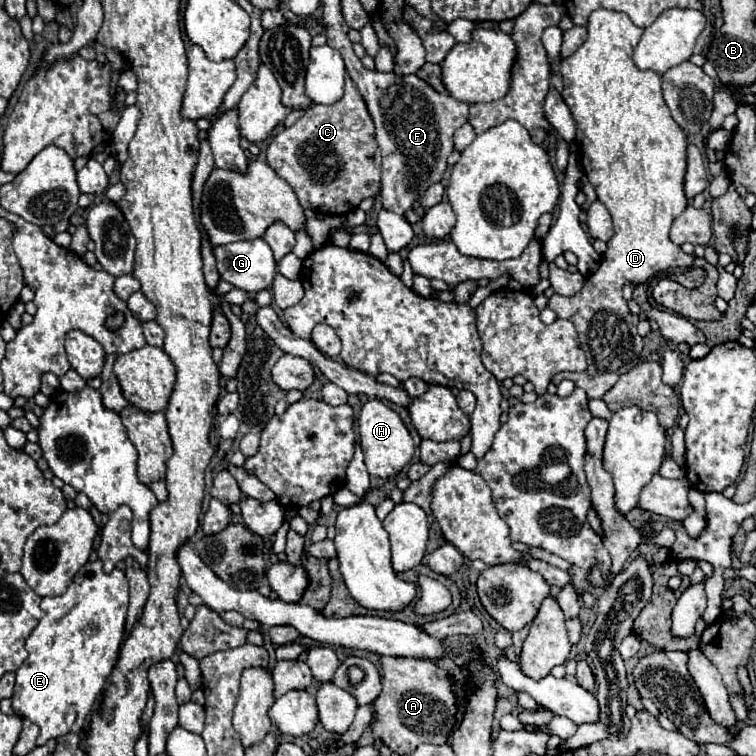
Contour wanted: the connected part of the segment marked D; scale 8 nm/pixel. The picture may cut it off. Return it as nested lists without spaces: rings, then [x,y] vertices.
[[[597,10],[591,12],[587,22],[587,40],[581,48],[561,60],[559,72],[563,76],[563,100],[571,108],[577,120],[577,144],[581,148],[581,166],[595,188],[597,198],[607,206],[613,216],[615,234],[607,242],[607,250],[601,258],[601,266],[597,272],[587,276],[581,292],[575,296],[551,296],[549,308],[559,316],[567,318],[575,324],[581,346],[587,354],[587,370],[585,372],[559,372],[553,376],[553,384],[561,380],[573,380],[575,386],[587,392],[587,398],[603,398],[603,394],[613,388],[621,374],[629,372],[641,360],[643,338],[637,334],[637,316],[629,312],[625,300],[621,296],[621,288],[625,282],[641,284],[653,274],[669,268],[689,268],[695,260],[693,254],[685,254],[677,244],[669,240],[669,228],[673,220],[687,208],[687,198],[683,192],[685,178],[685,158],[687,158],[687,136],[679,128],[679,124],[671,118],[667,104],[661,94],[661,76],[653,70],[639,70],[633,64],[633,46],[637,46],[643,28],[635,26],[631,18],[623,12],[615,10]]]

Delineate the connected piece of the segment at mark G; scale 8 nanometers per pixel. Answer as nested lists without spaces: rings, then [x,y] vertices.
[[[253,238],[253,240],[239,240],[223,246],[213,246],[215,262],[217,262],[217,272],[221,280],[229,282],[231,286],[247,292],[247,294],[257,294],[259,290],[267,290],[273,284],[273,278],[277,274],[277,262],[273,258],[273,250],[263,238]]]

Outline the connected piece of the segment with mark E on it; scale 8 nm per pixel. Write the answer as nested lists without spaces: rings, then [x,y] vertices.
[[[101,560],[87,562],[77,572],[77,576],[73,578],[63,596],[51,596],[41,600],[41,610],[45,612],[45,616],[39,620],[37,628],[27,638],[25,648],[29,656],[17,670],[17,682],[11,698],[15,714],[39,726],[41,730],[37,738],[39,746],[51,738],[59,738],[69,732],[81,732],[87,726],[87,720],[95,710],[95,704],[105,688],[107,676],[111,674],[117,662],[125,632],[127,606],[129,606],[129,586],[125,574],[117,568],[111,574],[105,574]]]

